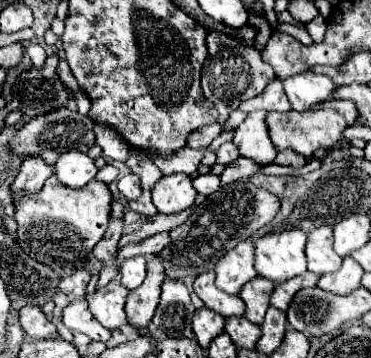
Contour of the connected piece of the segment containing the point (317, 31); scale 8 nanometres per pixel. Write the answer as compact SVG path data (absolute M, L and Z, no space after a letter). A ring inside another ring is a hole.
M311 20L311 22L305 24L305 30L307 30L309 36L313 38L313 42L321 42L323 36L325 36L325 24L323 24L323 22L315 22L315 20Z

